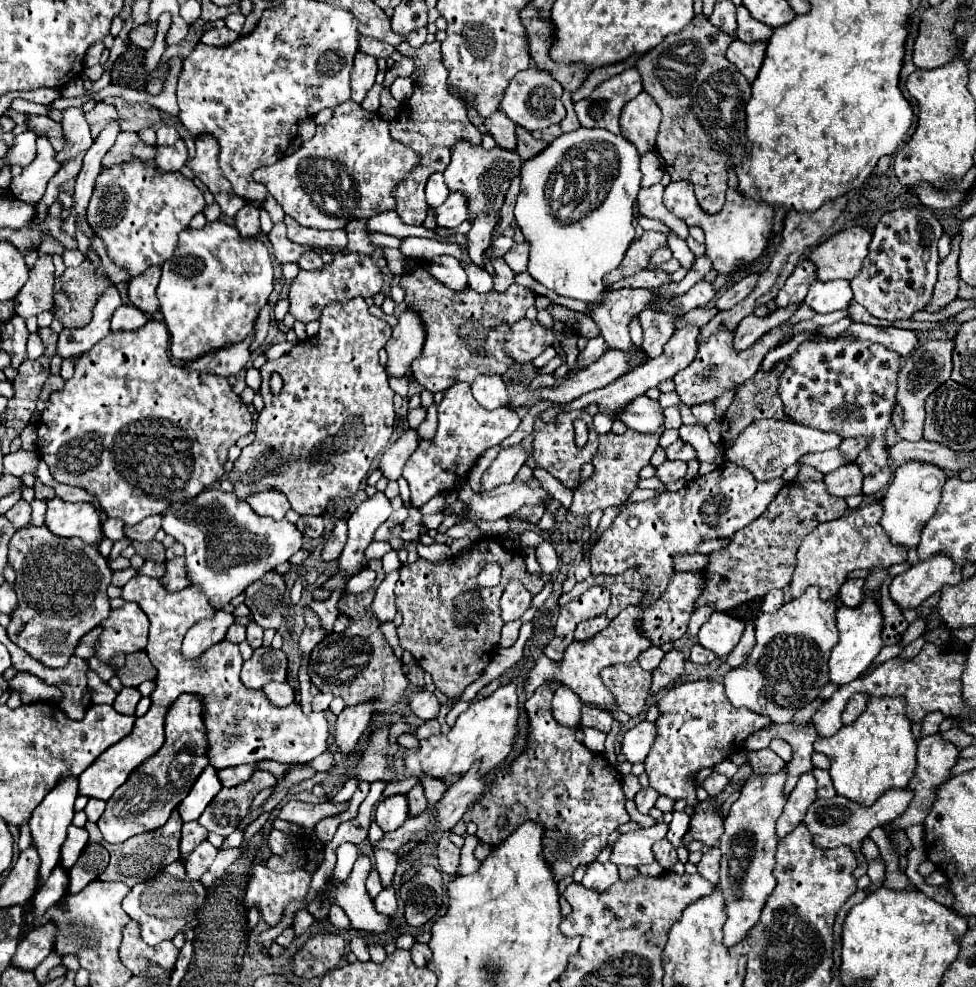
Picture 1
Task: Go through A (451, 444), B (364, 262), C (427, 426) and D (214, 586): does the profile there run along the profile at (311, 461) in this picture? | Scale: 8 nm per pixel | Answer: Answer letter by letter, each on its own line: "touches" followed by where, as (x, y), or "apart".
A: apart
B: touches (339, 302)
C: apart
D: touches (237, 497)

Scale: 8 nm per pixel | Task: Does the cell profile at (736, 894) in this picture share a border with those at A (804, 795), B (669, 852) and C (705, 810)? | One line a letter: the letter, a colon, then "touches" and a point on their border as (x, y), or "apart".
A: touches (780, 816)
B: apart
C: touches (721, 833)

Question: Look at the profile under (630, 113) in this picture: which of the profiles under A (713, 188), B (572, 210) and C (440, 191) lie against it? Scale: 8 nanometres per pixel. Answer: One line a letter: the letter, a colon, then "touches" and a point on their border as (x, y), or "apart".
A: touches (659, 110)
B: touches (631, 142)
C: apart

